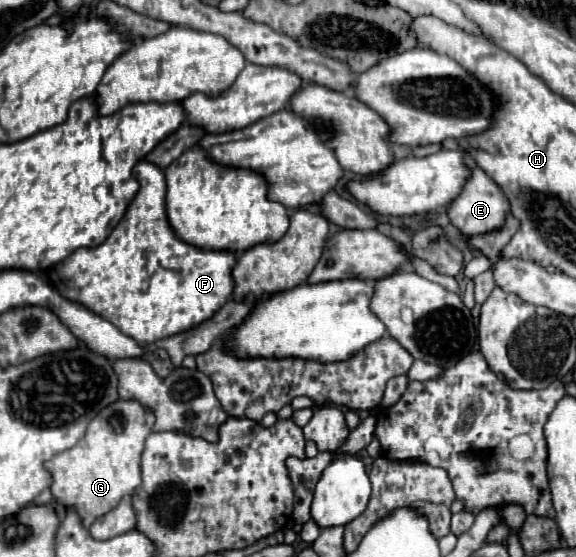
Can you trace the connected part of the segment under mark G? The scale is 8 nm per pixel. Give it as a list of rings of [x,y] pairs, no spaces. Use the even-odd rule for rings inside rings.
[[[118,399],[112,405],[104,407],[90,423],[84,439],[74,447],[54,455],[46,461],[46,469],[52,473],[52,495],[60,505],[72,505],[80,513],[86,527],[90,527],[98,517],[110,513],[118,507],[124,495],[130,495],[140,483],[140,459],[142,447],[152,433],[154,413],[150,407],[130,399]]]

